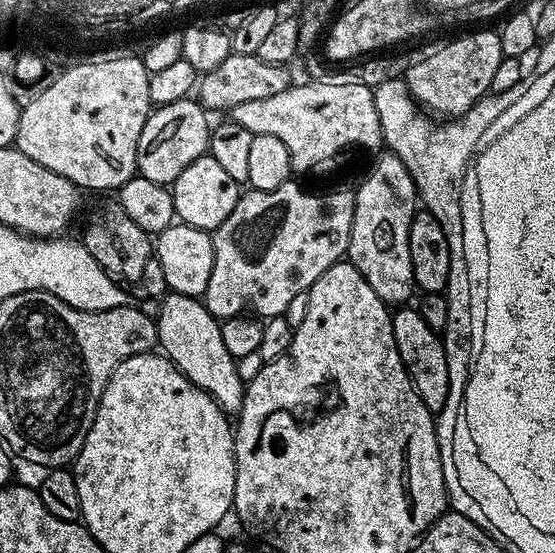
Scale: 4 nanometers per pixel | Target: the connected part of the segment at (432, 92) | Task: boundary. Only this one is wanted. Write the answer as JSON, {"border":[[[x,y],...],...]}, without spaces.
{"border":[[[489,29],[470,30],[473,31],[470,35],[461,35],[443,44],[434,55],[427,56],[422,63],[404,72],[405,85],[414,103],[434,116],[459,117],[490,94],[491,77],[495,77],[495,69],[499,69],[499,61],[503,56],[498,32],[485,30]]]}

